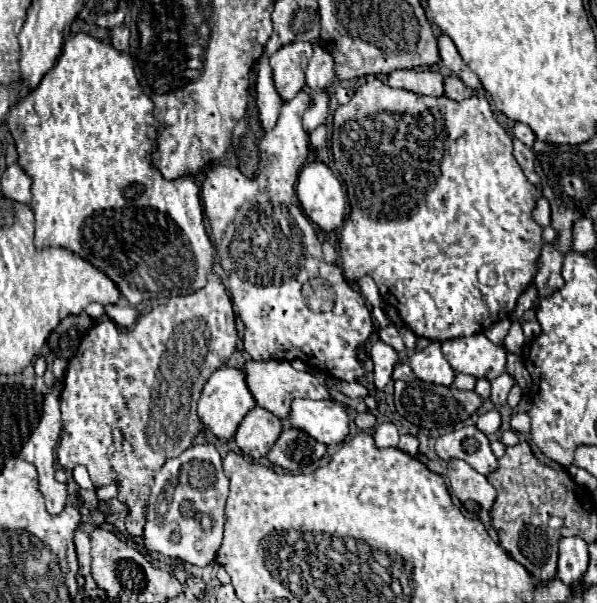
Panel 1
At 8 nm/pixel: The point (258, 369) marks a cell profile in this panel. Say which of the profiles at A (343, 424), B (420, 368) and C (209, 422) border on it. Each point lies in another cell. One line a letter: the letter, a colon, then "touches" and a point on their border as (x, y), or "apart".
A: touches (304, 398)
B: apart
C: touches (249, 387)

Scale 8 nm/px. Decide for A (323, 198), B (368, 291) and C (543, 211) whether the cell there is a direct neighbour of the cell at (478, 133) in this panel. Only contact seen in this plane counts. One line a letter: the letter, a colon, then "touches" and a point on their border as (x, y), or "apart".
A: touches (346, 196)
B: touches (375, 284)
C: touches (532, 215)

